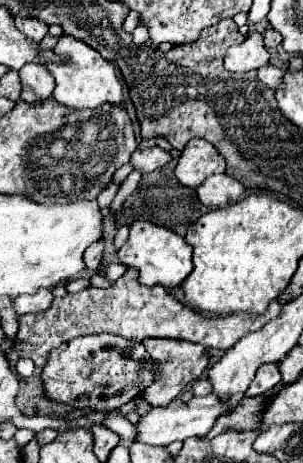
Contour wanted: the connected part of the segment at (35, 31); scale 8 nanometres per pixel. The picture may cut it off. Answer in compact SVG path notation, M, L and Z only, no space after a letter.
M16 18L16 28L30 40L34 42L40 42L46 32L48 32L48 26L42 24L40 20L30 20L30 18Z

